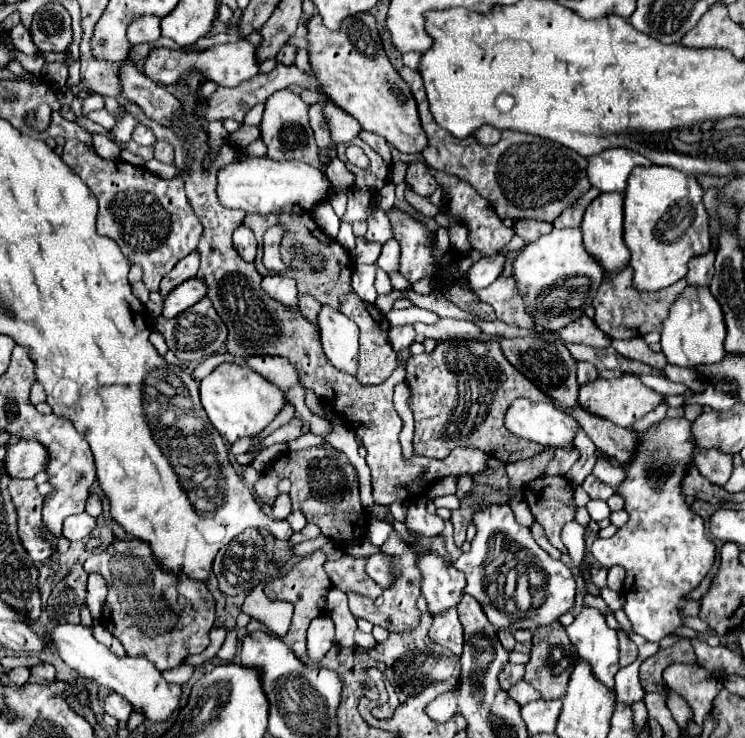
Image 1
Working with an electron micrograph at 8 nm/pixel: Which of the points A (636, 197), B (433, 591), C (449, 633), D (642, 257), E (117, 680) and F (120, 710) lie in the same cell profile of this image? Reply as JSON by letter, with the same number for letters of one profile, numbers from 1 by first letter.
{"A":1,"B":2,"C":3,"D":1,"E":4,"F":5}

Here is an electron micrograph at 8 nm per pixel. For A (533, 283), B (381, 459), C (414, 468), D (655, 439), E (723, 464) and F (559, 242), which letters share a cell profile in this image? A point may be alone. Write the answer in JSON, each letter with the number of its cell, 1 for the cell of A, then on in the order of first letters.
{"A":1,"B":2,"C":2,"D":3,"E":4,"F":1}

